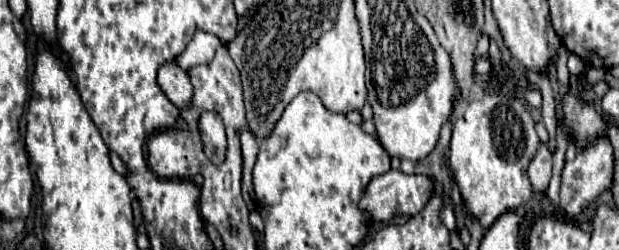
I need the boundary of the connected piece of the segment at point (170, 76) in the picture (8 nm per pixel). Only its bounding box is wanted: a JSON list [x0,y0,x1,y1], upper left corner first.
[158,62,192,110]

